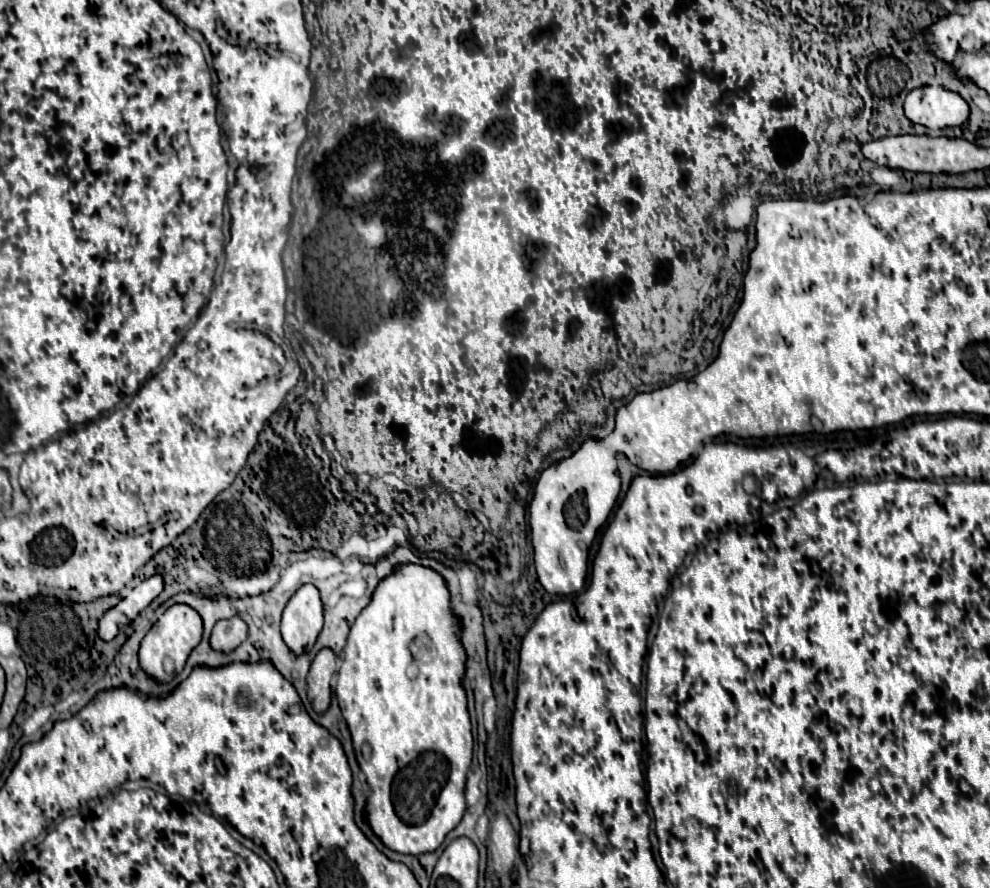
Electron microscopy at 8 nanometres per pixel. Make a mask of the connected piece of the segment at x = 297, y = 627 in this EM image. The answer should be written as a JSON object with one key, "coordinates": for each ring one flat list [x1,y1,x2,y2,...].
{"coordinates":[[304,584,286,604,282,614,282,638,292,654,312,650,322,630,322,600,312,584]]}

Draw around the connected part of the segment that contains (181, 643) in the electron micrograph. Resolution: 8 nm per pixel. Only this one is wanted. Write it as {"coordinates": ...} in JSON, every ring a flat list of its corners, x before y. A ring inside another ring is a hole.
{"coordinates":[[174,604,144,636,140,644,140,668,158,682,170,682,180,670,184,670,188,654,200,644,200,638,202,638,202,618,198,616,198,612,186,604]]}

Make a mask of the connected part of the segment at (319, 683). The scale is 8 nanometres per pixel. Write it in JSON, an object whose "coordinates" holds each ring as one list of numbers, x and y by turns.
{"coordinates":[[328,648,320,650,308,672,308,698,318,714,324,714,330,708,332,700,330,682,334,672,336,672,336,656]]}

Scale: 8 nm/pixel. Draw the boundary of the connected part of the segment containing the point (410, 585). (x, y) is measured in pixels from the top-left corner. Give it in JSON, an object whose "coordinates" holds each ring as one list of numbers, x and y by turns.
{"coordinates":[[400,566,378,584,372,602,356,618,336,678,336,698,370,788,364,806,366,822,384,846,400,854,434,852,466,810,464,786,472,760,472,732,466,694,460,686,466,654,464,648,454,648,454,630,458,632,460,626,450,614,450,594,444,578,432,570,432,582,426,582,424,566]]}

